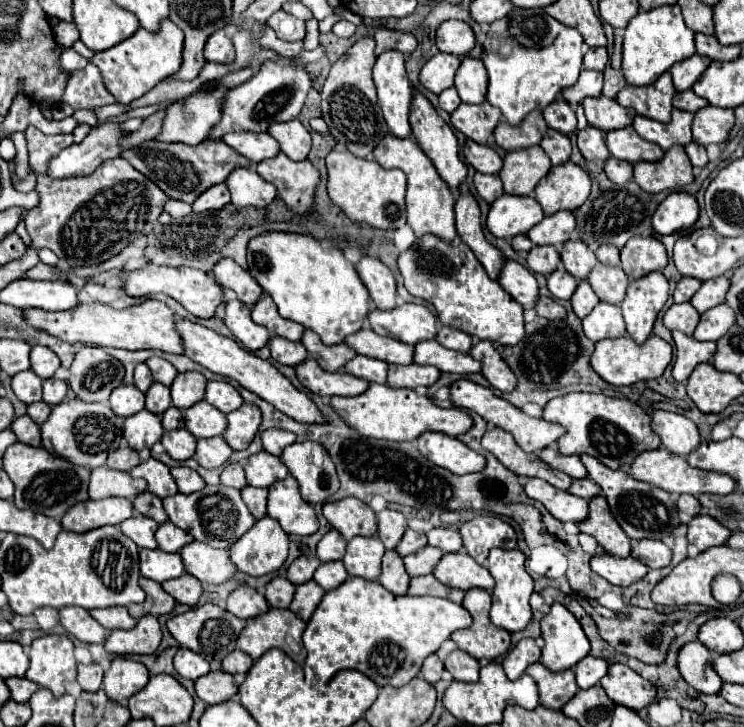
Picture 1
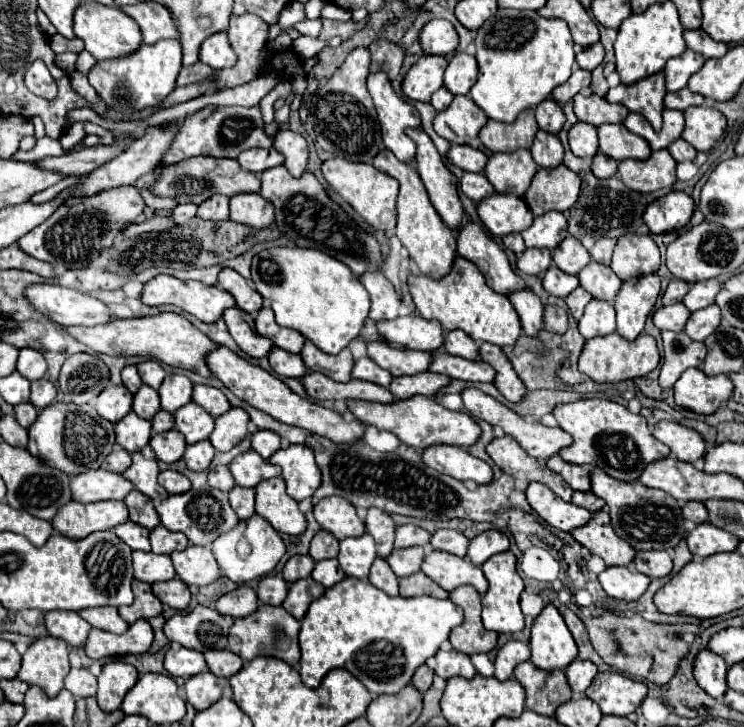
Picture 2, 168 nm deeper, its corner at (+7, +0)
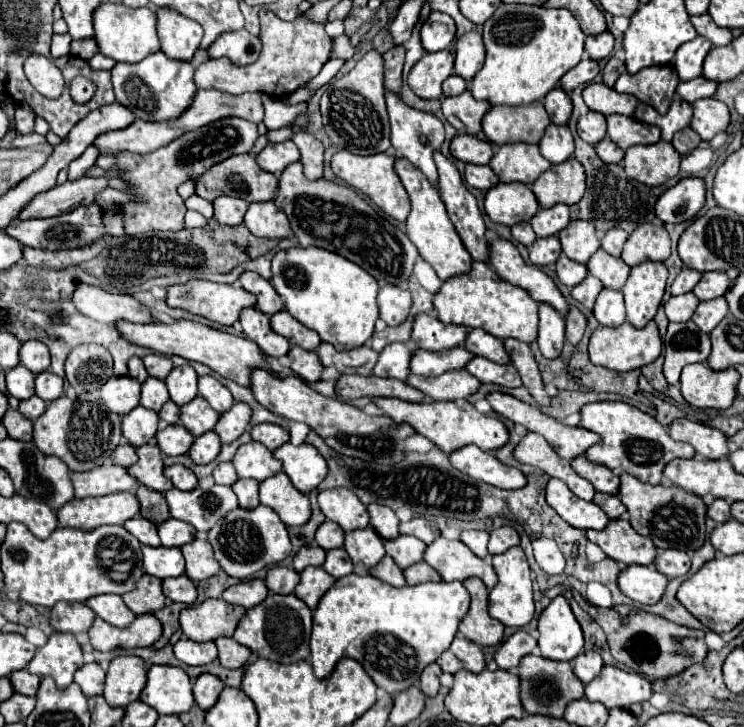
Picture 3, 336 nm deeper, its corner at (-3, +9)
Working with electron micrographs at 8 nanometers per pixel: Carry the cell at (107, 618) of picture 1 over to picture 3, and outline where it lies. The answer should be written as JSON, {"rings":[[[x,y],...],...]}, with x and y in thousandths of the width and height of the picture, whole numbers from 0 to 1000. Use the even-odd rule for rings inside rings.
{"rings":[[[138,817],[138,820],[125,820],[117,825],[117,834],[141,856],[168,864],[181,853],[181,845],[165,831],[165,823],[157,817]]]}

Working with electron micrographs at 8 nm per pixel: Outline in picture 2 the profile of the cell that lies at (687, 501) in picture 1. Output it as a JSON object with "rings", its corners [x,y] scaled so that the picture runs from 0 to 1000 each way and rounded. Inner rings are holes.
{"rings":[[[926,689],[918,697],[918,711],[926,714],[926,717],[931,717],[931,719],[948,719],[953,714],[953,706],[950,706],[950,697],[945,692]]]}

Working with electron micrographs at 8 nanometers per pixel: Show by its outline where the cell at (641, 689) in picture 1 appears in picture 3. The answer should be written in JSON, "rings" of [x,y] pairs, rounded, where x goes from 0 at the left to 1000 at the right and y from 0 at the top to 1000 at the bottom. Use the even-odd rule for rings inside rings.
{"rings":[[[810,916],[808,927],[792,938],[786,944],[786,960],[789,963],[800,963],[800,966],[808,966],[813,968],[819,977],[821,974],[845,974],[848,968],[856,968],[856,966],[867,966],[872,963],[872,957],[878,955],[875,949],[875,938],[864,930],[864,927],[856,927],[856,924],[843,924],[843,922],[835,922],[835,919],[827,919],[827,916]]]}

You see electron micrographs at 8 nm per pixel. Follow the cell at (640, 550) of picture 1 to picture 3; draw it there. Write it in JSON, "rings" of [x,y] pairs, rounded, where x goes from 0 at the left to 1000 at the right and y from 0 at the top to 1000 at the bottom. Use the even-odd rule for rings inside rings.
{"rings":[[[897,754],[897,757],[886,757],[883,768],[880,768],[880,781],[894,790],[897,795],[910,795],[926,787],[929,781],[929,770],[923,765],[923,759],[918,757],[907,757],[907,754]]]}

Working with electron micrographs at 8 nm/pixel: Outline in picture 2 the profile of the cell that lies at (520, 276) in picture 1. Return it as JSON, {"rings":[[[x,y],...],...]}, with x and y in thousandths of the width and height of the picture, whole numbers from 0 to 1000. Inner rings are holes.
{"rings":[[[706,398],[706,400],[687,403],[684,411],[687,411],[690,422],[698,431],[703,458],[708,464],[722,464],[724,455],[730,453],[730,431],[727,431],[730,417],[724,414],[724,409],[714,398]]]}

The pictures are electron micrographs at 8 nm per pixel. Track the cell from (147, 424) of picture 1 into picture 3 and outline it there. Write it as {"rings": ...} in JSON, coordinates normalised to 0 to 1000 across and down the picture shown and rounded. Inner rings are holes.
{"rings":[[[184,558],[173,569],[165,572],[163,589],[165,589],[165,600],[171,602],[171,608],[184,616],[184,613],[198,611],[211,597],[211,583],[214,583],[211,567]]]}

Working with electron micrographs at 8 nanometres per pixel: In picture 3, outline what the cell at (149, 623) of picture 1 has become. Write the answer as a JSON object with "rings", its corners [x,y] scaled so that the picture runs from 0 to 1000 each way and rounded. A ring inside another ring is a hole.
{"rings":[[[192,845],[179,853],[173,864],[157,864],[136,850],[128,850],[120,864],[122,889],[128,894],[155,894],[155,891],[184,891],[206,889],[216,878],[216,858],[206,845]]]}

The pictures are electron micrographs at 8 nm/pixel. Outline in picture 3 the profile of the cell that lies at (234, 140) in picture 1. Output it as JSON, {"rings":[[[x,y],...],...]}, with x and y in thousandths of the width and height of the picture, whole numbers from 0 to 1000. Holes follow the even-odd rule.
{"rings":[[[391,193],[378,195],[378,198],[359,198],[343,215],[343,220],[353,234],[359,234],[364,239],[375,239],[386,226],[402,220],[402,206]]]}

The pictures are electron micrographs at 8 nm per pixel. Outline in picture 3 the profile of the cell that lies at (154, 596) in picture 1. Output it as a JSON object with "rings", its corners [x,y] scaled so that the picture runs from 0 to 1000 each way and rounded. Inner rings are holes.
{"rings":[[[192,790],[190,798],[184,801],[184,809],[179,814],[171,814],[165,825],[171,836],[181,842],[184,847],[211,842],[214,836],[222,834],[222,820],[216,814],[216,798],[208,792]]]}

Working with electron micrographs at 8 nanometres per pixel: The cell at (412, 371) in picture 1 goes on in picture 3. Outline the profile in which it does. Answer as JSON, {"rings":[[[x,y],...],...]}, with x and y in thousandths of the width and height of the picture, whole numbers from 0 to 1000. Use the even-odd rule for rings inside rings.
{"rings":[[[606,509],[593,517],[550,514],[547,528],[569,539],[577,550],[625,550],[644,534],[644,523],[628,509]]]}

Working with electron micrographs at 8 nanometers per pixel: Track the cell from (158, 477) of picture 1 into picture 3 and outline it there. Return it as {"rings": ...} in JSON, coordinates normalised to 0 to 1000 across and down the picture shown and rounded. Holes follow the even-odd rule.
{"rings":[[[195,611],[184,616],[184,627],[187,633],[171,644],[171,649],[176,655],[181,655],[190,666],[195,666],[198,671],[206,671],[211,677],[224,677],[233,671],[230,660],[224,660],[219,655],[219,624],[211,613]]]}

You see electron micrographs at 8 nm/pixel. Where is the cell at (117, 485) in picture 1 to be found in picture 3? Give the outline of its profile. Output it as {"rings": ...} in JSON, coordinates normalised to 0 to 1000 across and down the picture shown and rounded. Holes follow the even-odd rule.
{"rings":[[[133,641],[117,649],[95,649],[95,660],[101,669],[101,685],[117,682],[144,682],[155,677],[181,674],[184,660],[160,641]]]}

